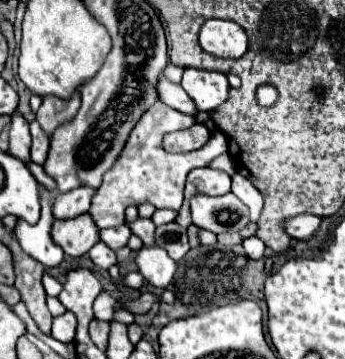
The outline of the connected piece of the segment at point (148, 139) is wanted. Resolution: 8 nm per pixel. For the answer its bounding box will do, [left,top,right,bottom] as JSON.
[89,103,229,229]

